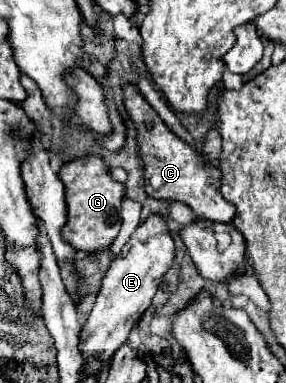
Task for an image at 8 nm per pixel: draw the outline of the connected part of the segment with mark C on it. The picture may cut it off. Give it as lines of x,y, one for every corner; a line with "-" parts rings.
123,83
123,103
127,109
129,119
133,121
137,129
137,147
139,157
143,161
145,171
145,191
153,199
169,199
169,201
181,201
187,207
193,209
195,215
229,223
235,215
235,209
223,199
219,191
219,171
217,167
209,167
209,163
199,161
199,151
183,143
175,133
169,131
169,127
163,123
163,119
157,115
157,111
143,99
143,95
135,89
133,83

